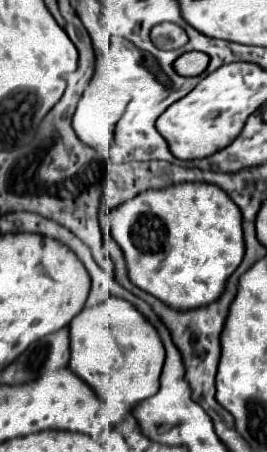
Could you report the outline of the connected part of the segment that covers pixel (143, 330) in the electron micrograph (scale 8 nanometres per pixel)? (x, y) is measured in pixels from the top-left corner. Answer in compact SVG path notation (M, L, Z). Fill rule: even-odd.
M108 297L92 309L82 309L70 323L68 369L88 383L102 403L112 403L120 419L158 391L162 363L164 347L156 329L124 299Z

